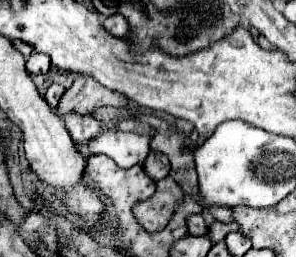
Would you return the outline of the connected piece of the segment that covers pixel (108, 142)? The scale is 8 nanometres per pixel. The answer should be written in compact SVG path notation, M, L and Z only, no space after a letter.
M100 132L96 138L90 138L80 152L88 158L94 154L110 156L120 168L132 168L134 164L144 164L146 154L150 152L150 140L154 134L134 134L134 132Z

